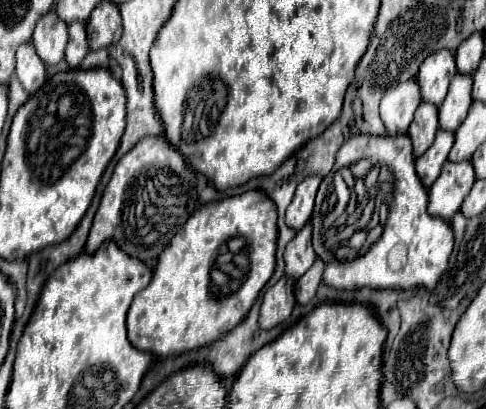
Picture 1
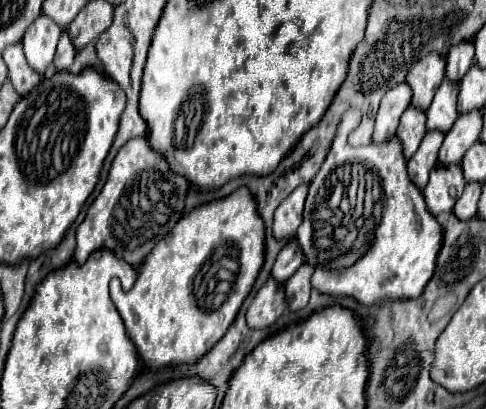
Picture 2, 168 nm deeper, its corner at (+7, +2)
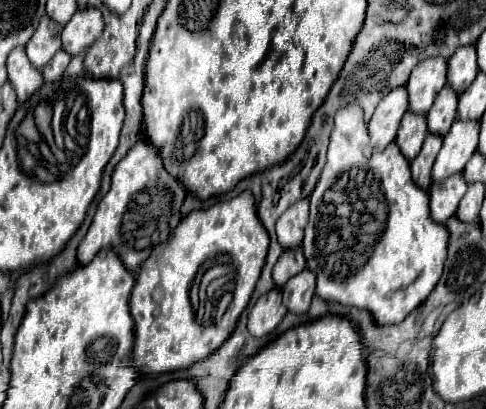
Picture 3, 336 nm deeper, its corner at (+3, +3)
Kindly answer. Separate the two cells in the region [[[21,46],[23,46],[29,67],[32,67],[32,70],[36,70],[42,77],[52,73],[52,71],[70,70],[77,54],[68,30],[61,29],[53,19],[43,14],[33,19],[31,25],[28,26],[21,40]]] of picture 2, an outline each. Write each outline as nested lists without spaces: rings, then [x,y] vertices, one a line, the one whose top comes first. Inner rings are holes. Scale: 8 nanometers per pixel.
[[[40,14],[24,32],[21,46],[29,67],[45,77],[52,73],[58,40],[62,30],[53,19]]]
[[[62,30],[53,59],[53,71],[70,70],[76,54],[77,50],[69,37],[68,30]]]

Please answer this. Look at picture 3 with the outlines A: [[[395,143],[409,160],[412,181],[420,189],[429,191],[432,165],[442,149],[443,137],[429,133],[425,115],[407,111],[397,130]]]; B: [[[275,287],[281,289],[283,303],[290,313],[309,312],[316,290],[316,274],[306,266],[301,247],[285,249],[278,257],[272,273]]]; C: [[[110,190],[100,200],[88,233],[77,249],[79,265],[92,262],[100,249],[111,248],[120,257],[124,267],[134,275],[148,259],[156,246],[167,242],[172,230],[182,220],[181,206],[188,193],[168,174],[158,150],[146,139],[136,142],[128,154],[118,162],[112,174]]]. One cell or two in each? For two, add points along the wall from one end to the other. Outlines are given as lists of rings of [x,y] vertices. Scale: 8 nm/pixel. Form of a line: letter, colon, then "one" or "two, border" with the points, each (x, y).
A: two, border (429, 133), (424, 138), (419, 151), (409, 161)
B: two, border (307, 267), (296, 273), (281, 289)
C: one

